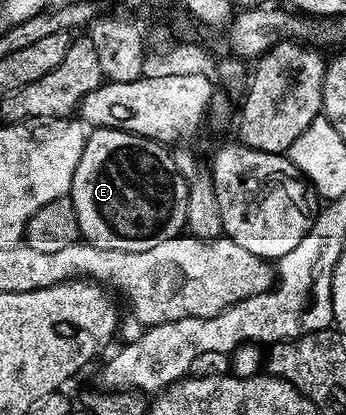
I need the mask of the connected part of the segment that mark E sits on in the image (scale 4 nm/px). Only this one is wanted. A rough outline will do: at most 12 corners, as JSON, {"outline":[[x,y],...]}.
{"outline":[[96,128],[73,174],[80,237],[140,252],[184,231],[158,140]]}

